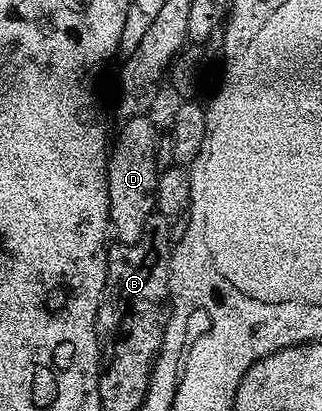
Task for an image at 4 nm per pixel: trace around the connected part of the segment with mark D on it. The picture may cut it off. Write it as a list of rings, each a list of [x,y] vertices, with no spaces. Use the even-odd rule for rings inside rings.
[[[149,116],[132,117],[121,122],[118,138],[113,138],[106,167],[106,190],[110,204],[110,224],[118,232],[117,240],[123,245],[136,243],[146,232],[148,219],[155,216],[156,187],[159,171],[156,165],[159,130],[154,130]]]

